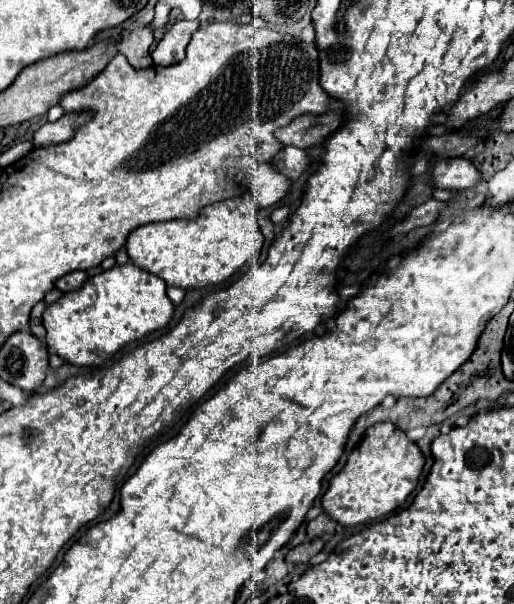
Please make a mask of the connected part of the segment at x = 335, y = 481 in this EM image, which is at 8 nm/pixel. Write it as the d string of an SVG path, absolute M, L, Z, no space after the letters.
M389 422L367 428L363 442L349 454L347 464L331 478L327 492L321 498L323 512L341 526L357 526L379 520L397 510L415 490L423 470L423 454L405 432Z

